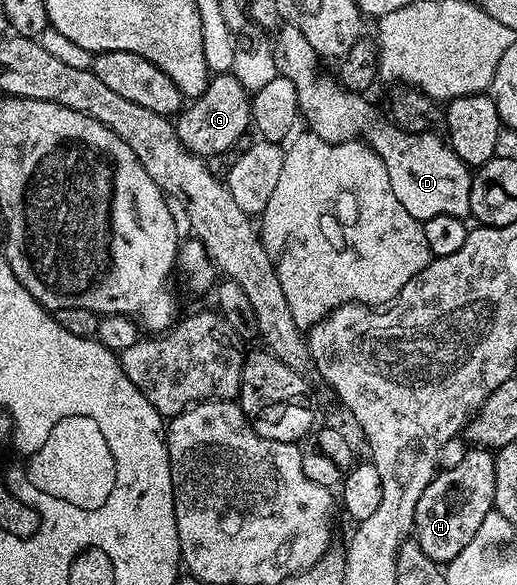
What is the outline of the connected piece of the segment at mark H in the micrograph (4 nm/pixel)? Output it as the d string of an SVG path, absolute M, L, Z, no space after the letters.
M469 447L458 466L444 471L437 471L432 477L430 486L422 490L422 498L418 498L418 510L414 510L414 538L422 553L439 566L448 565L452 558L457 557L466 544L478 531L486 514L490 514L496 502L496 457L487 448Z

